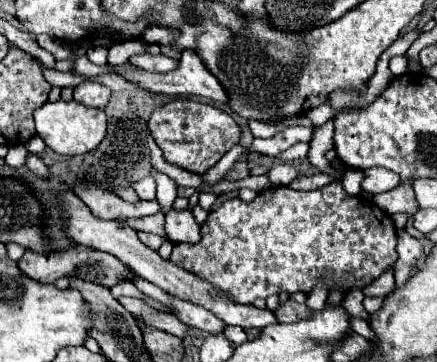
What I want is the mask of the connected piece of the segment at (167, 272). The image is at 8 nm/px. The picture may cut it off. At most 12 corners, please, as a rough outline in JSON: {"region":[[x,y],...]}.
{"region":[[64,192],[76,244],[108,252],[134,274],[228,326],[266,328],[274,312],[236,304],[174,266],[118,220],[100,220]]}

